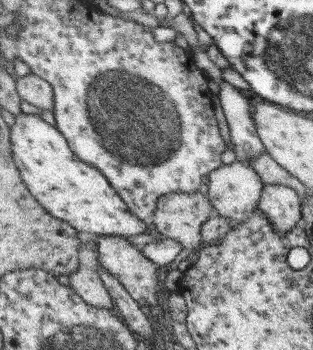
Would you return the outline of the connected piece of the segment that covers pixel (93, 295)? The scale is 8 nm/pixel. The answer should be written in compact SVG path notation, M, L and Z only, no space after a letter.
M81 266L70 278L72 287L88 303L119 311L113 294L107 288L107 284L98 270Z

